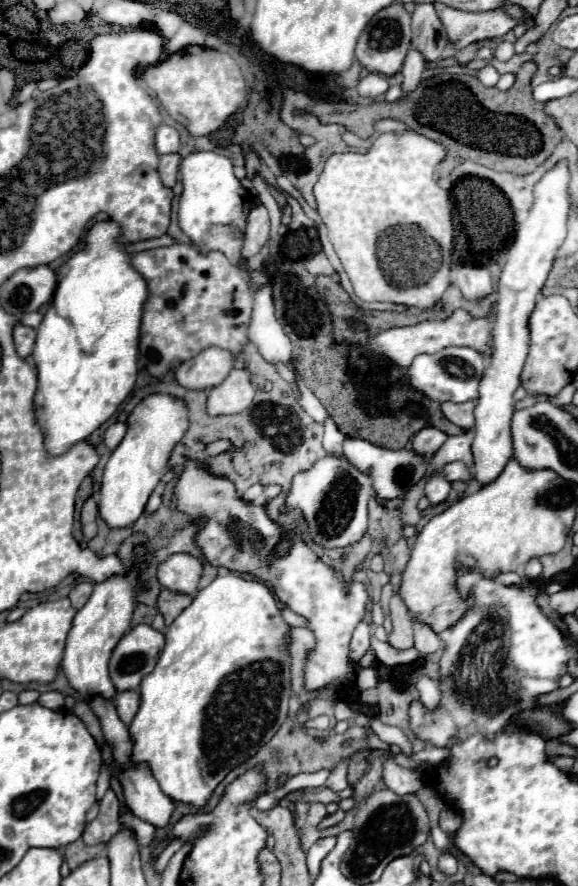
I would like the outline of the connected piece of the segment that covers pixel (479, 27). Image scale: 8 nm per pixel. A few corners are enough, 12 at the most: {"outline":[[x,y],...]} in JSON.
{"outline":[[435,4],[449,42],[461,50],[507,34],[505,12],[461,12]]}

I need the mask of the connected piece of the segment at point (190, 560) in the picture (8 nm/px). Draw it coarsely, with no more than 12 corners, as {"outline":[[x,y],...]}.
{"outline":[[171,554],[157,566],[167,590],[195,594],[203,566],[189,554]]}

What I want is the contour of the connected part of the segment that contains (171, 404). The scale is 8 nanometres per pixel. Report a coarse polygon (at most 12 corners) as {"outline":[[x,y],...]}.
{"outline":[[147,396],[105,464],[99,516],[131,526],[189,422],[183,400]]}

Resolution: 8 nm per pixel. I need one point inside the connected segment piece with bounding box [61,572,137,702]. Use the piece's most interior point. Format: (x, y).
(96, 630)

